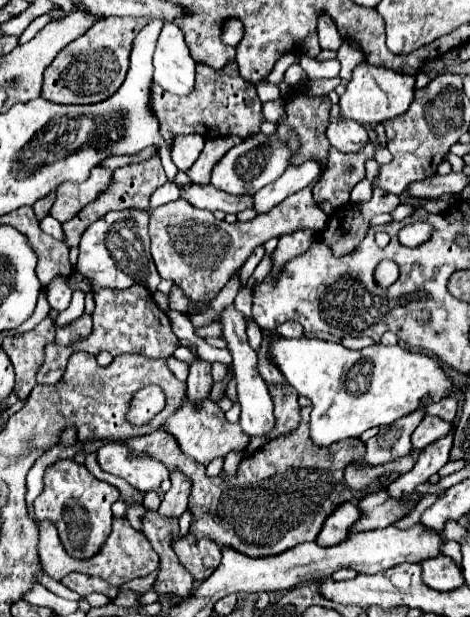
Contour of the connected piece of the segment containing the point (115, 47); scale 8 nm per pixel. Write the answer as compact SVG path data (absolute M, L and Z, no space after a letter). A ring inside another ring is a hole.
M109 16L97 20L83 36L67 44L43 74L43 98L55 104L97 104L111 98L125 80L135 36L149 18Z

